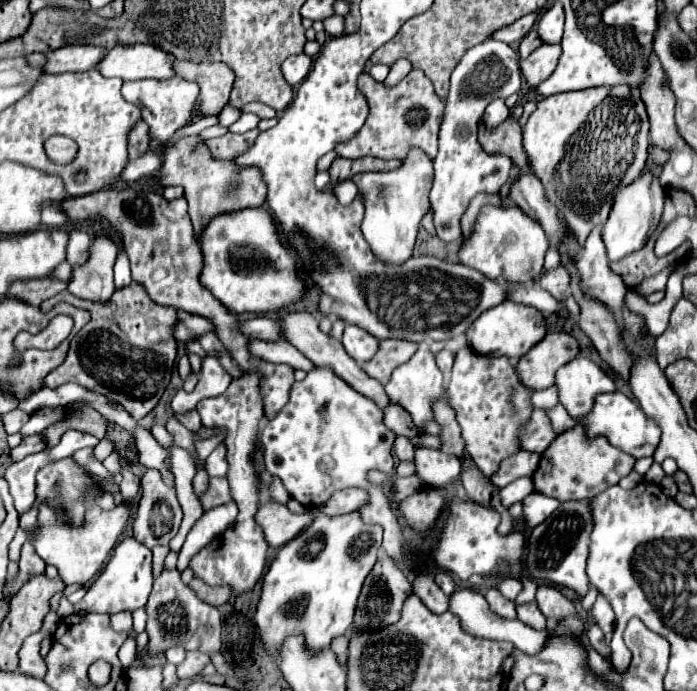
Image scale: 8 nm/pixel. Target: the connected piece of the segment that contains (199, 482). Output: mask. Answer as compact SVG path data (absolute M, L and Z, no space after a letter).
M201 464L197 476L193 478L193 490L195 490L197 496L199 496L201 492L207 492L207 482L209 482L209 476L203 472L203 464Z

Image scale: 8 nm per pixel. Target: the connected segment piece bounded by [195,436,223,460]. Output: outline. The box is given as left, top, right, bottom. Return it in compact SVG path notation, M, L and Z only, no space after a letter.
M215 436L215 438L203 440L203 442L195 442L197 452L199 452L199 458L201 458L201 460L207 460L207 456L209 456L209 454L215 450L215 446L217 446L221 440L223 440L221 436Z

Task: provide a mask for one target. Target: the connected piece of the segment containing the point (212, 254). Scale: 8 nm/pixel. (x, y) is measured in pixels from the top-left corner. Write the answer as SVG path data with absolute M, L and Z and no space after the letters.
M247 208L213 218L201 236L201 252L205 258L201 280L231 312L269 314L307 298L305 272L283 244L279 226L265 208Z

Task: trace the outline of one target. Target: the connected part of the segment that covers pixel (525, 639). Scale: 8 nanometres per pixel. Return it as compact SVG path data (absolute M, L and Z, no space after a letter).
M463 588L463 590L457 590L451 594L451 608L449 608L453 614L457 614L461 618L461 626L469 632L469 634L477 634L477 636L483 636L483 638L493 638L493 640L505 640L505 642L511 642L517 650L525 652L525 654L537 654L537 650L541 650L541 646L545 644L545 638L547 638L547 630L533 630L529 626L525 626L523 622L519 620L505 620L501 616L497 616L487 600L479 594L479 592L473 592L469 588Z

